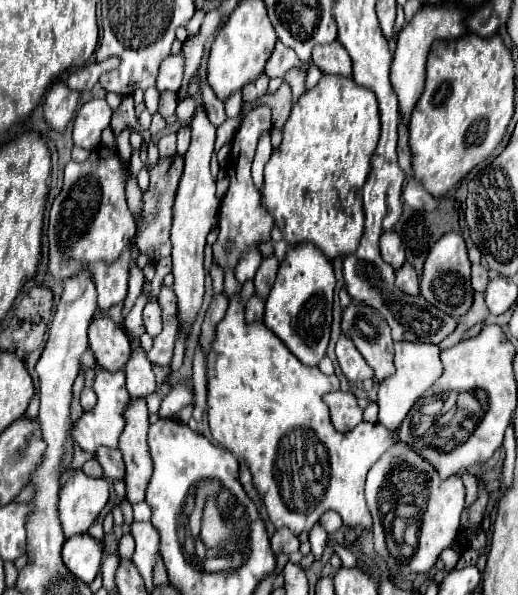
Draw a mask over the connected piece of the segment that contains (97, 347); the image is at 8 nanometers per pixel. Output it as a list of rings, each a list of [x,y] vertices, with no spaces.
[[[98,317],[90,323],[88,341],[98,365],[108,371],[122,371],[130,359],[130,339],[124,327],[116,325],[110,317]]]

